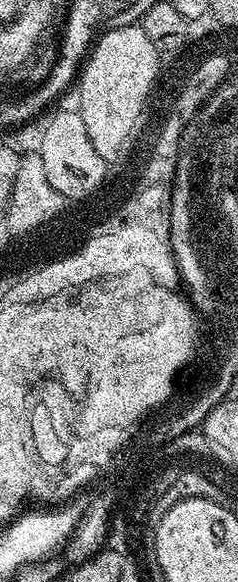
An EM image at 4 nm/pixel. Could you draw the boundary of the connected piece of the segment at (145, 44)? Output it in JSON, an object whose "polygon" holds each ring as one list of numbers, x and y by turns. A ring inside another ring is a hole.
{"polygon":[[142,24,108,28,106,32,94,42,77,77,77,111,81,119,85,119,85,131,89,131,93,148,101,156,119,149,129,123,141,108,145,86,152,85,151,81,158,77,158,51,149,43,149,35,145,35]]}

